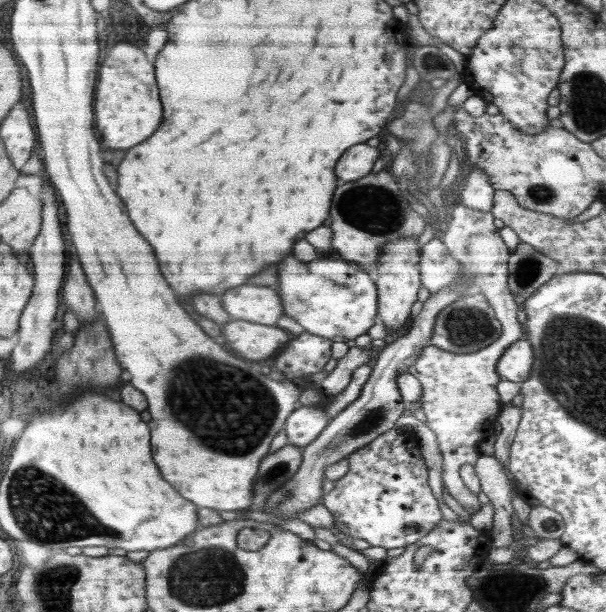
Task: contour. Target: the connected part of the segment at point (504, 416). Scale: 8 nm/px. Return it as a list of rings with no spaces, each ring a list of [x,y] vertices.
[[[511,402],[502,405],[502,409],[500,410],[497,421],[499,429],[498,437],[493,445],[495,448],[493,456],[497,460],[502,461],[504,467],[508,467],[509,464],[509,450],[513,443],[518,423],[520,422],[521,413],[522,408],[513,405]]]

